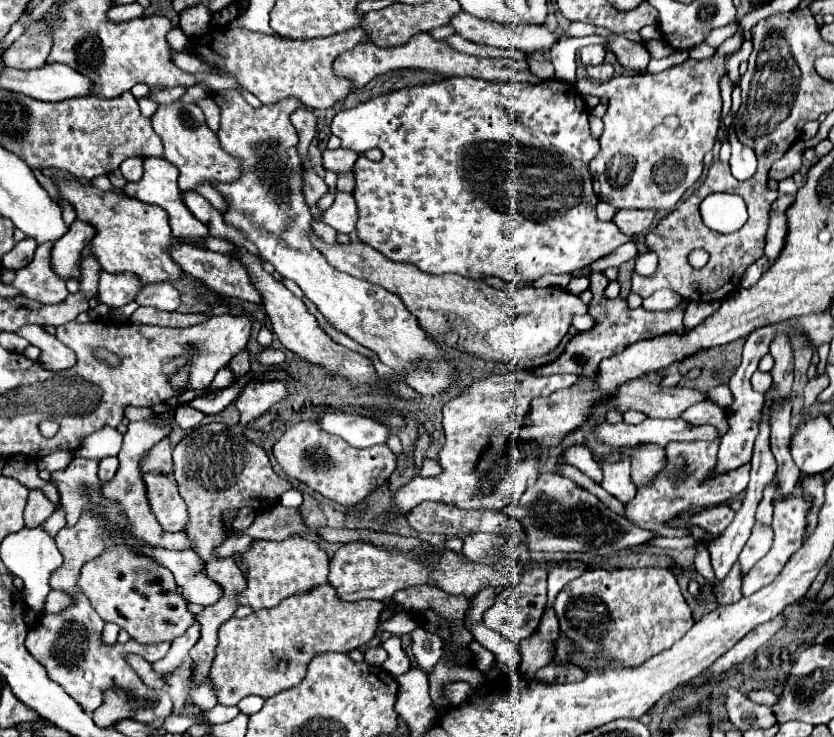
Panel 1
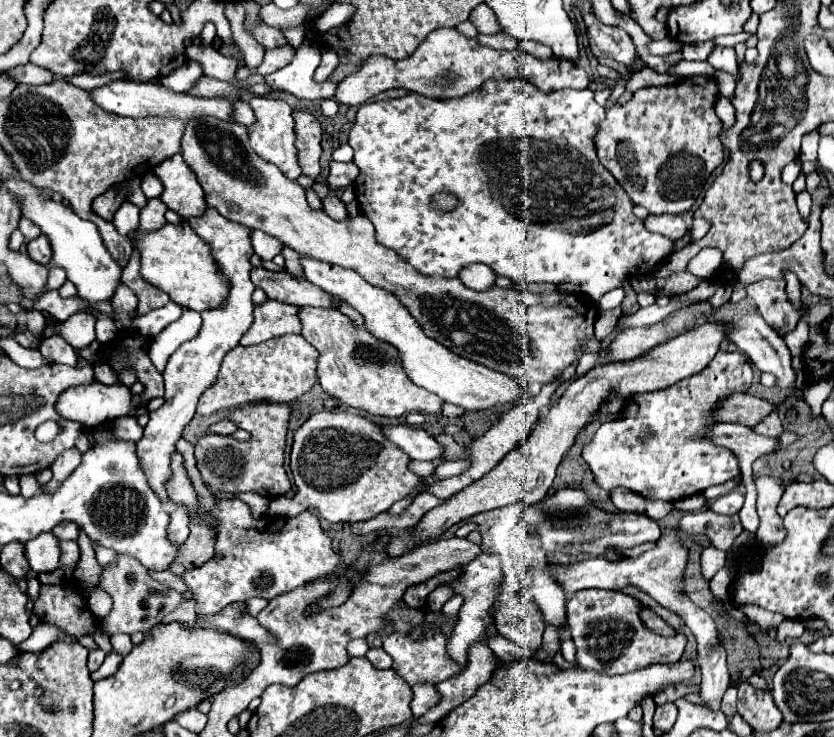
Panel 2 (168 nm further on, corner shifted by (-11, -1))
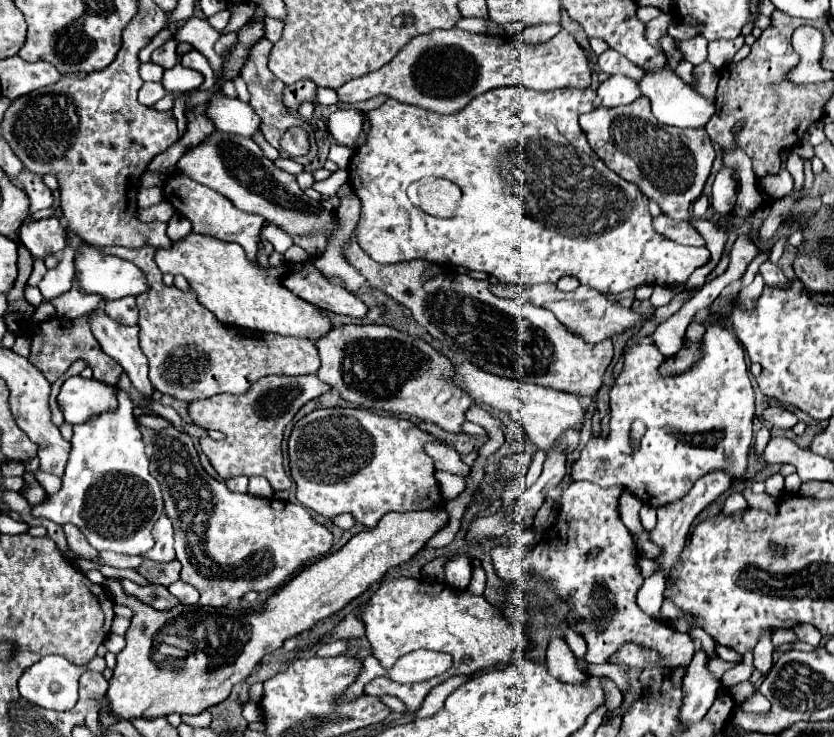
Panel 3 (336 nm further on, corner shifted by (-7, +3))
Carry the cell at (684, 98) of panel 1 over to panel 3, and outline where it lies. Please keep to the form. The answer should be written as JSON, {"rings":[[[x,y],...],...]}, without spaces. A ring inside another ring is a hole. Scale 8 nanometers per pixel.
{"rings":[[[644,96],[628,106],[594,108],[580,116],[580,126],[594,152],[610,170],[636,184],[650,200],[656,200],[666,216],[686,222],[692,220],[690,206],[702,194],[716,158],[706,130],[680,130],[658,124]]]}

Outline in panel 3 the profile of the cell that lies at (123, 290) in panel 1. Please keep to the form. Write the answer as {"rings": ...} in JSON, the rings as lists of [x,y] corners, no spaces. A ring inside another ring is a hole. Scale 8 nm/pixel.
{"rings":[[[120,298],[120,300],[110,300],[104,306],[104,312],[118,324],[122,326],[136,326],[138,324],[138,308],[136,308],[136,298]]]}

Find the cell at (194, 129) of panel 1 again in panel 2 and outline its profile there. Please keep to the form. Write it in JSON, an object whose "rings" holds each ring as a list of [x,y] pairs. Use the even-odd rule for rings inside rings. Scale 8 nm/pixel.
{"rings":[[[192,118],[186,122],[182,134],[182,158],[198,176],[198,182],[204,190],[206,204],[216,208],[224,218],[264,230],[270,236],[276,236],[280,242],[296,250],[298,254],[306,254],[328,264],[338,264],[342,268],[358,272],[366,282],[380,286],[384,290],[394,292],[414,314],[416,322],[424,328],[424,332],[436,342],[450,348],[454,354],[484,364],[492,370],[498,370],[510,378],[518,378],[522,382],[550,382],[556,374],[560,374],[568,364],[576,360],[576,346],[584,344],[584,352],[600,352],[600,342],[592,338],[594,322],[598,316],[596,304],[584,294],[568,294],[568,292],[552,292],[552,294],[530,294],[514,288],[492,286],[486,292],[470,290],[462,284],[460,278],[428,278],[412,268],[404,258],[400,258],[394,250],[380,246],[374,238],[374,226],[362,214],[356,218],[348,218],[344,222],[332,220],[326,212],[316,212],[306,202],[306,192],[298,182],[288,180],[274,164],[260,160],[258,154],[250,148],[246,126],[224,122],[220,118]]]}

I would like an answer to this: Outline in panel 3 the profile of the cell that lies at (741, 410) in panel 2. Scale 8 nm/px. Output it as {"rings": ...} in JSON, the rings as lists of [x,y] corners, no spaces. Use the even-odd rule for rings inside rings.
{"rings":[[[772,406],[772,408],[768,408],[764,420],[766,420],[766,422],[772,422],[772,426],[784,428],[784,430],[794,428],[794,424],[798,422],[796,414],[790,412],[790,410],[786,410],[786,408],[782,408],[782,406]]]}

